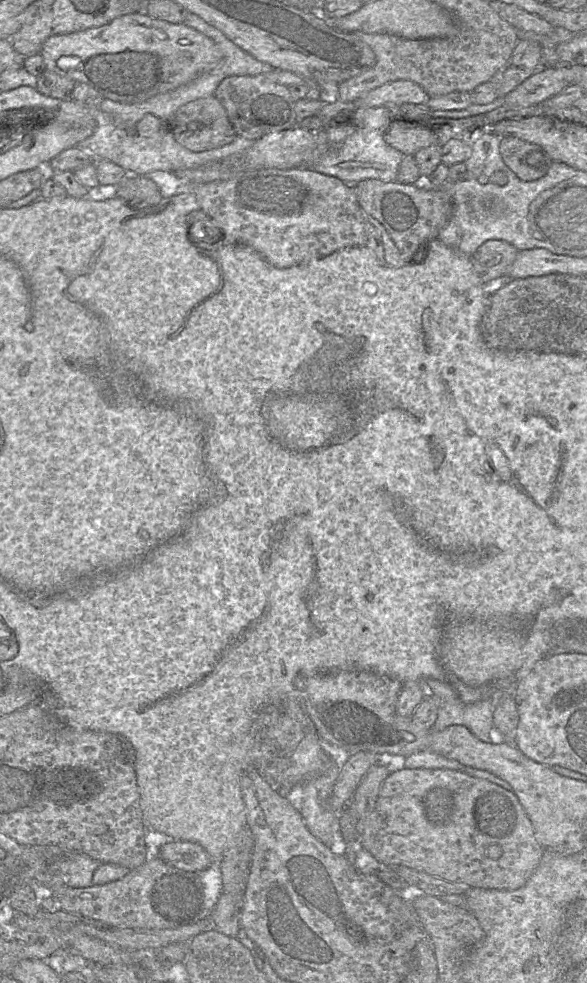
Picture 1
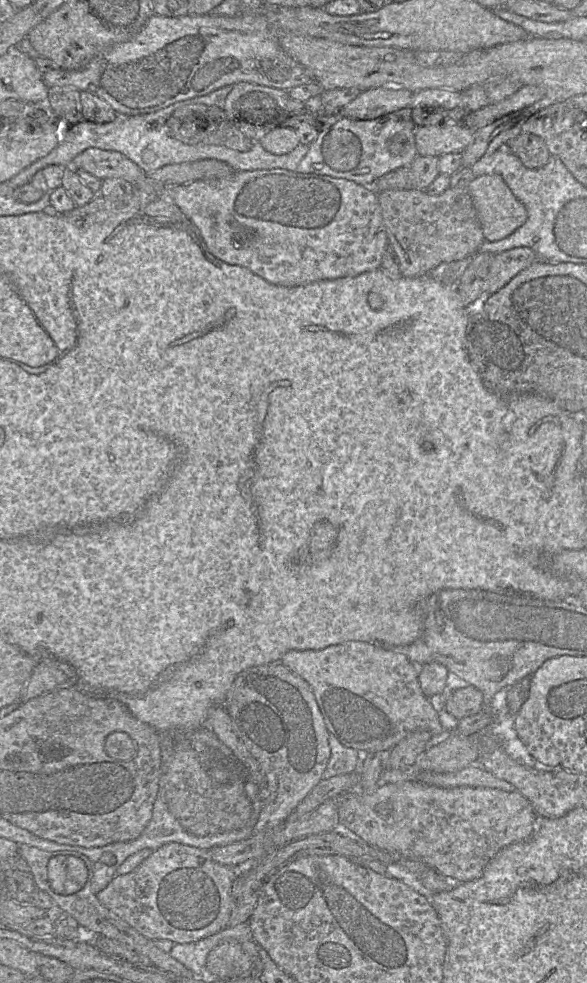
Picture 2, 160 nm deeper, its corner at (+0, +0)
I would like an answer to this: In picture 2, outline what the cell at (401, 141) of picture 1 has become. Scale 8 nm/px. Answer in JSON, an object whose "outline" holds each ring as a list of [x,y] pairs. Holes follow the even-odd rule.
{"outline":[[[461,122],[431,126],[417,126],[415,144],[418,155],[440,157],[462,153],[480,128],[465,128]]]}

